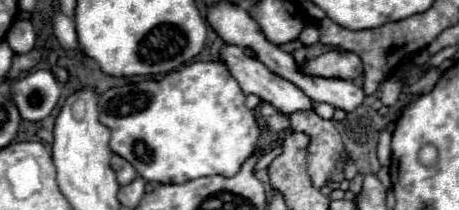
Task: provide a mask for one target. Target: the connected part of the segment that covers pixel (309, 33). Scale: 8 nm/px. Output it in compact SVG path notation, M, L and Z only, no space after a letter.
M308 25L308 27L302 31L302 35L298 37L298 41L302 41L304 45L314 45L314 43L318 43L318 39L320 39L318 25Z

